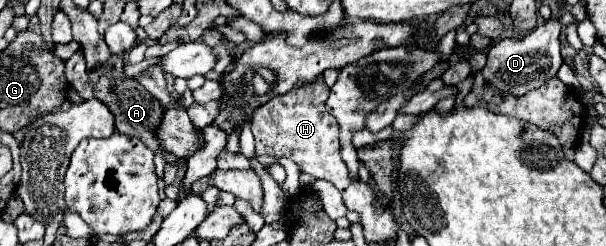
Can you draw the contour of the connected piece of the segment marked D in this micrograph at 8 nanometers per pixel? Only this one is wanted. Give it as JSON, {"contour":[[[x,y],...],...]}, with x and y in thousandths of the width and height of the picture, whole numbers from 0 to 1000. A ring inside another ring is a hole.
{"contour":[[[904,73],[901,89],[894,89],[888,114],[881,114],[878,130],[871,130],[861,154],[832,154],[825,171],[818,171],[809,203],[805,203],[805,252],[799,268],[795,293],[785,301],[782,325],[782,358],[812,341],[818,350],[825,374],[838,374],[848,390],[865,390],[868,374],[894,350],[901,325],[914,317],[924,260],[927,260],[927,228],[924,228],[924,89],[921,73]]]}

